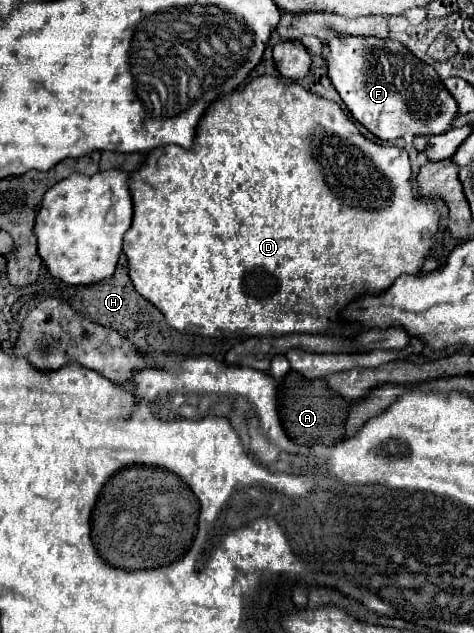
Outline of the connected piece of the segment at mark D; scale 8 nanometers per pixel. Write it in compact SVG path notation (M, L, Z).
M274 76L254 78L240 92L232 92L214 100L208 112L196 126L196 140L190 150L170 146L152 150L144 164L130 174L130 192L134 202L134 220L124 234L124 254L128 258L128 274L140 296L150 300L164 316L166 322L178 332L200 336L284 336L284 334L322 334L342 324L340 312L348 302L356 300L364 292L382 292L388 284L402 274L422 272L424 258L434 246L434 234L438 230L438 210L432 200L416 198L410 186L410 160L408 152L394 146L380 146L366 140L352 120L348 120L342 108L322 96L304 90L300 84L284 84Z

